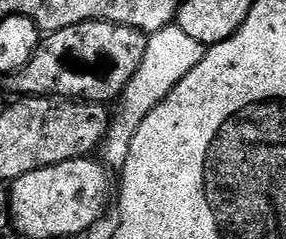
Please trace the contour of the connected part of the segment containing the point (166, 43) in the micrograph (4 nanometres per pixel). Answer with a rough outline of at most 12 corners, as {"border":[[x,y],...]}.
{"border":[[175,24],[150,35],[99,147],[127,164],[149,113],[206,49]]}

